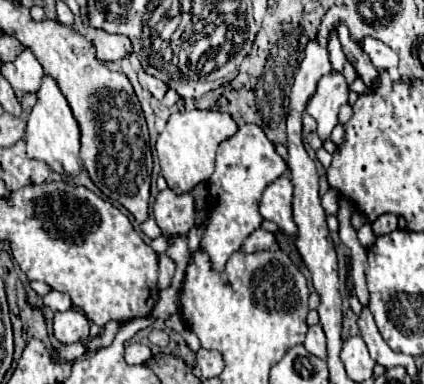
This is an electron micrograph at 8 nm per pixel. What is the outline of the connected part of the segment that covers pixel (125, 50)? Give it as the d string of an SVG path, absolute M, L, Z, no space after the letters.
M95 30L93 44L97 48L97 58L101 62L119 62L123 56L131 54L129 38L121 34L109 34L105 30Z

